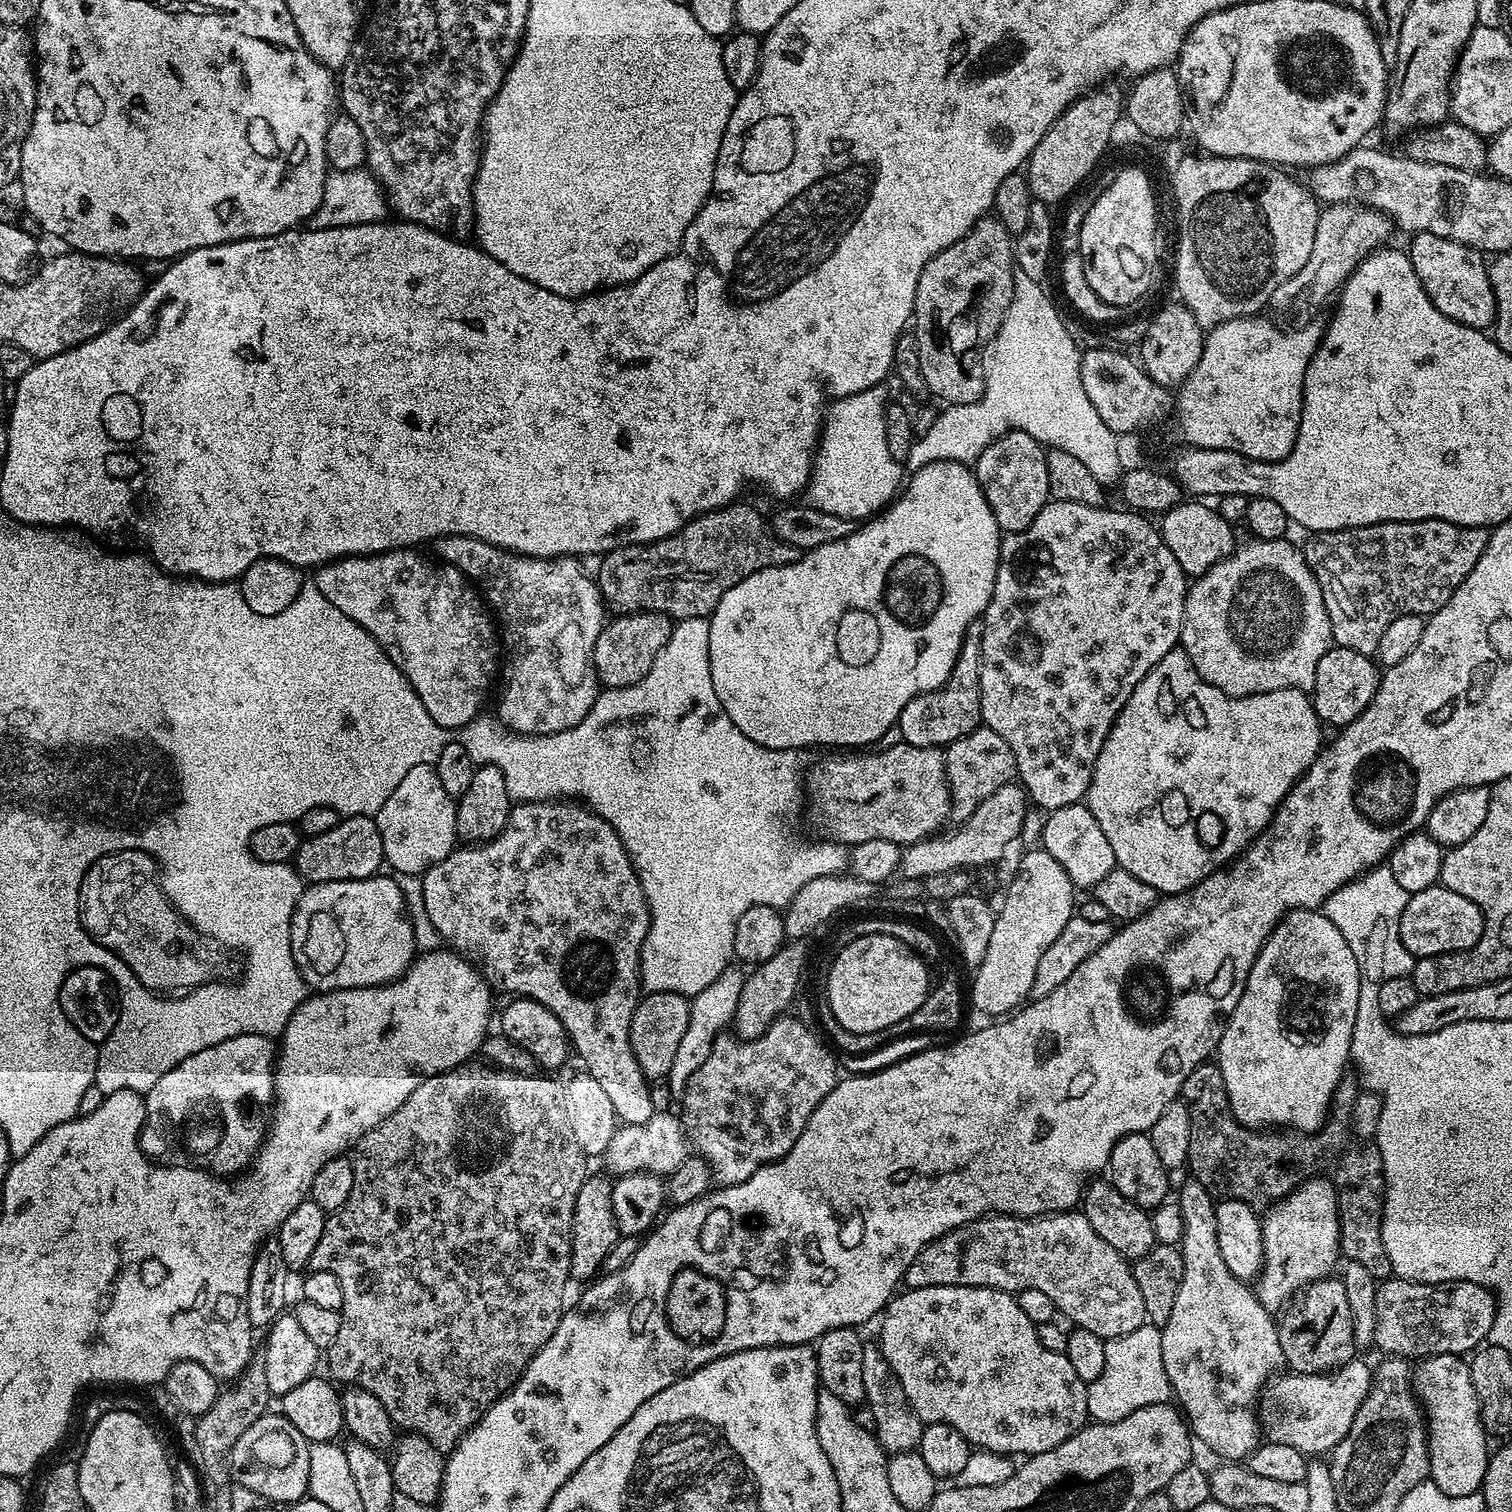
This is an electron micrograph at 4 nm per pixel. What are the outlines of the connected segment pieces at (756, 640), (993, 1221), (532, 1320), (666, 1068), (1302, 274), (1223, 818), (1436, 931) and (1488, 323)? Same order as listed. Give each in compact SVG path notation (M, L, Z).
M947 460L920 464L917 469L912 481L910 476L899 495L883 511L863 521L849 536L838 542L826 542L826 546L811 548L793 564L758 570L758 574L742 578L738 586L730 586L730 590L722 594L718 606L712 612L710 662L718 702L722 702L726 714L730 714L730 722L734 722L742 734L763 748L812 750L816 743L820 743L829 744L832 750L860 750L875 745L872 743L875 740L883 741L899 721L906 702L924 692L942 687L946 678L950 678L950 670L954 670L954 662L960 653L966 630L983 617L992 597L994 578L1000 565L1002 533L994 514L988 509L980 484L976 481L976 473L969 465Z
M1080 1210L1030 1217L989 1214L979 1220L971 1220L961 1228L955 1228L953 1232L931 1240L916 1255L914 1262L910 1262L903 1283L908 1288L957 1284L971 1288L997 1288L1013 1294L1019 1294L1028 1288L1042 1290L1042 1294L1054 1302L1061 1317L1069 1316L1075 1327L1090 1330L1090 1334L1098 1334L1103 1341L1130 1334L1148 1319L1138 1282L1134 1282L1131 1263L1122 1254L1118 1254L1110 1242L1105 1242L1098 1238L1098 1234L1094 1234L1094 1226L1090 1226Z
M465 1062L459 1068L452 1068L448 1072L432 1076L426 1082L422 1082L422 1086L418 1086L418 1090L414 1090L414 1094L410 1094L410 1098L406 1098L406 1102L402 1102L402 1106L398 1106L398 1110L394 1110L394 1114L390 1114L390 1118L386 1118L381 1124L371 1128L359 1140L355 1146L354 1155L351 1157L354 1166L354 1190L350 1190L350 1198L346 1198L344 1205L325 1219L322 1238L318 1238L318 1247L314 1249L314 1254L310 1254L310 1262L308 1263L308 1268L311 1271L329 1272L334 1274L334 1278L338 1278L338 1282L342 1282L342 1306L339 1310L342 1318L342 1330L338 1330L338 1338L334 1338L332 1345L326 1349L329 1372L327 1372L327 1375L341 1385L370 1390L370 1394L374 1394L374 1398L378 1398L378 1402L382 1402L382 1406L386 1406L386 1414L390 1414L390 1418L397 1429L426 1438L438 1451L445 1454L451 1452L456 1447L456 1441L461 1440L484 1417L484 1412L488 1407L520 1379L524 1367L536 1357L538 1350L542 1350L542 1346L546 1346L546 1342L550 1342L554 1330L558 1330L558 1322L564 1317L566 1311L564 1287L567 1286L568 1280L570 1281L572 1271L570 1258L572 1257L574 1202L578 1198L578 1190L582 1190L584 1181L590 1172L590 1169L588 1169L589 1157L585 1156L582 1146L578 1146L578 1138L574 1138L572 1111L568 1105L568 1089L563 1079L561 1081L551 1080L548 1077L551 1075L548 1074L527 1076L517 1072L508 1072L505 1068L493 1068L484 1062L479 1062L480 1064L472 1063L476 1062Z
M650 992L637 1004L630 1026L630 1046L648 1081L667 1081L674 1066L674 1054L678 1054L678 1042L682 1042L688 1026L690 1000L687 996L677 992Z
M1329 204L1318 218L1318 230L1314 234L1314 250L1306 258L1306 266L1298 270L1278 290L1274 290L1270 301L1271 315L1281 316L1288 326L1303 326L1313 323L1320 303L1335 293L1370 253L1389 243L1388 235L1394 225L1383 212L1368 208L1364 204Z
M1177 646L1154 666L1138 682L1134 694L1126 702L1126 706L1118 714L1102 750L1098 754L1098 762L1094 766L1092 785L1088 788L1086 805L1093 812L1094 818L1102 828L1102 833L1110 842L1114 850L1114 858L1119 868L1134 874L1138 882L1146 882L1146 886L1154 886L1158 894L1175 894L1193 888L1202 878L1214 874L1219 868L1232 863L1257 836L1263 832L1264 827L1272 821L1272 816L1280 803L1286 798L1290 789L1299 782L1305 770L1314 762L1314 758L1320 752L1322 739L1320 740L1321 720L1316 717L1316 711L1312 705L1311 695L1302 688L1287 688L1286 690L1270 690L1253 696L1231 696L1222 690L1206 683L1194 670L1194 664L1184 652Z
M1443 886L1411 893L1402 910L1398 932L1414 958L1468 952L1477 947L1484 933L1484 910L1462 894Z
M1417 232L1411 240L1412 245L1407 245L1406 251L1430 302L1454 322L1481 330L1491 329L1496 319L1496 299L1485 257L1462 242L1438 238L1429 232Z

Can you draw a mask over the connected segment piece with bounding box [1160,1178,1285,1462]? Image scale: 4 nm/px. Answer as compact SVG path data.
M1188 1178L1180 1188L1178 1203L1184 1227L1178 1245L1182 1254L1182 1286L1178 1286L1178 1298L1174 1298L1170 1322L1160 1328L1162 1366L1166 1366L1166 1378L1170 1378L1175 1403L1190 1425L1193 1437L1225 1461L1240 1462L1262 1443L1258 1419L1260 1389L1285 1367L1277 1321L1273 1313L1258 1302L1255 1291L1245 1281L1230 1274L1222 1259L1222 1250L1218 1250L1217 1201L1213 1193L1195 1178Z

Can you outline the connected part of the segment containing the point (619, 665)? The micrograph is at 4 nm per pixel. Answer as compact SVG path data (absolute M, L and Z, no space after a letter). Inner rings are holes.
M631 612L628 616L617 615L609 619L603 630L598 634L598 642L594 642L594 654L592 661L596 667L596 679L604 688L621 688L622 686L634 686L654 666L654 658L666 646L666 642L672 633L673 621L660 612Z

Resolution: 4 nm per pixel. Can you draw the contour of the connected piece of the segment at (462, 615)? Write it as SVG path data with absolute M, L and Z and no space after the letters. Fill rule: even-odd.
M393 550L376 556L345 556L315 569L314 583L326 602L338 606L346 618L358 622L382 646L390 662L402 670L418 698L422 698L426 714L445 730L459 730L481 715L484 695L492 684L492 675L497 675L498 632L479 591L453 564L427 560L418 553Z

